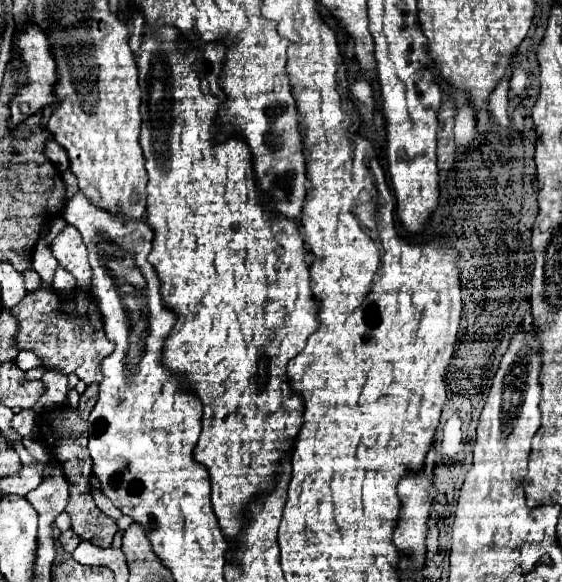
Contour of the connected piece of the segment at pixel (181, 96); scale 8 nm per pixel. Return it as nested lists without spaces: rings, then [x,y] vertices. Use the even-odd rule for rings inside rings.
[[[145,25],[143,29],[143,41],[139,47],[139,55],[137,55],[137,65],[139,65],[139,85],[141,85],[141,147],[143,147],[143,155],[145,155],[145,169],[149,175],[149,183],[147,183],[147,223],[151,225],[151,229],[155,231],[155,239],[153,239],[153,249],[149,253],[149,263],[153,263],[153,267],[159,273],[161,279],[161,295],[163,301],[167,303],[167,307],[171,307],[177,315],[179,321],[175,323],[171,335],[165,341],[165,367],[169,371],[181,371],[185,375],[187,385],[199,395],[201,403],[203,403],[203,431],[201,437],[195,445],[193,457],[203,463],[209,471],[209,479],[211,479],[211,501],[213,501],[213,509],[215,515],[219,519],[221,531],[225,533],[225,539],[231,543],[237,537],[237,531],[241,531],[241,519],[243,519],[243,511],[245,511],[245,503],[249,503],[255,495],[269,491],[273,487],[273,477],[279,471],[279,459],[285,453],[285,449],[289,449],[289,441],[293,441],[303,425],[303,399],[299,393],[293,391],[289,377],[287,377],[287,361],[291,357],[295,357],[299,351],[303,351],[307,337],[311,333],[317,331],[319,327],[319,301],[313,297],[311,293],[311,277],[309,277],[309,265],[305,263],[307,257],[307,249],[305,249],[305,241],[301,237],[299,231],[299,219],[291,219],[287,215],[281,215],[277,211],[277,199],[273,199],[271,195],[265,195],[259,189],[255,171],[253,171],[253,155],[249,151],[249,145],[245,143],[245,139],[237,133],[225,137],[223,141],[219,141],[219,125],[217,125],[217,109],[227,101],[225,91],[219,85],[219,73],[221,67],[225,65],[225,55],[227,55],[227,43],[221,41],[213,41],[213,43],[203,43],[199,47],[193,47],[193,43],[189,39],[185,39],[183,35],[179,35],[177,27],[169,27],[169,25]]]

